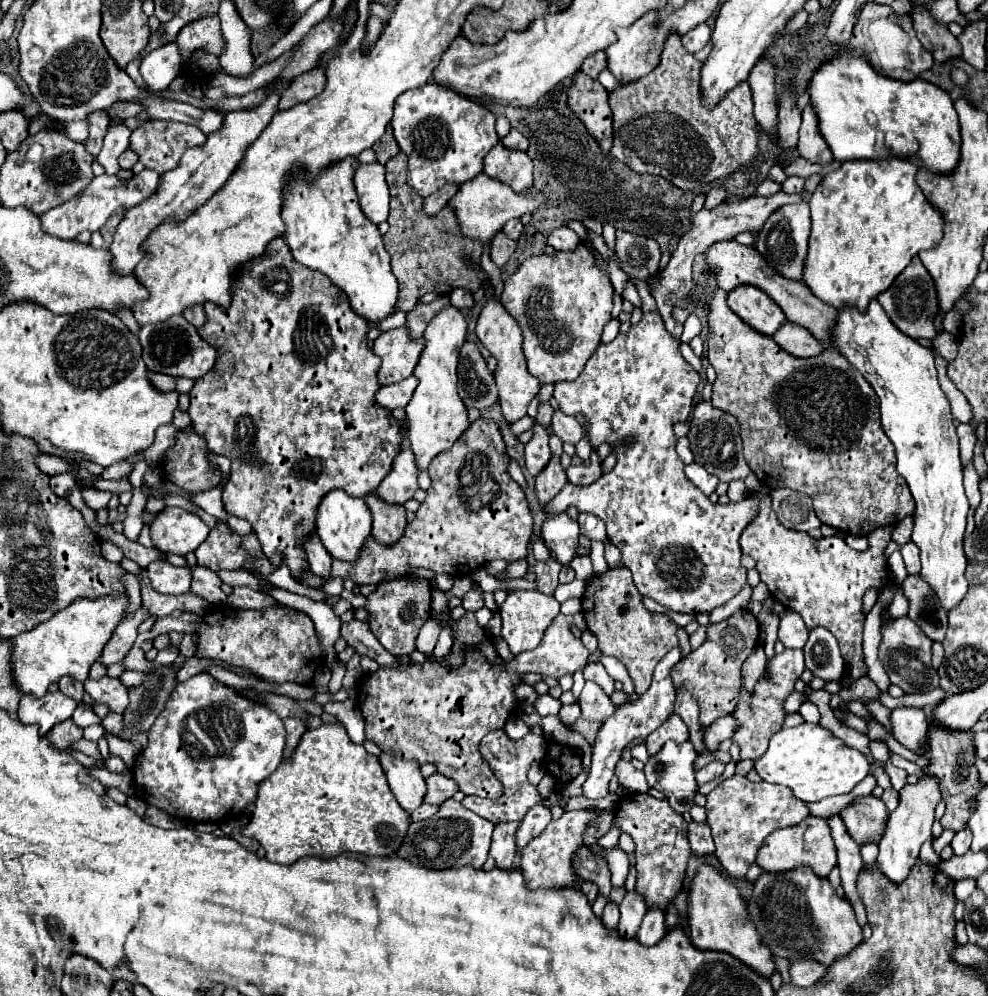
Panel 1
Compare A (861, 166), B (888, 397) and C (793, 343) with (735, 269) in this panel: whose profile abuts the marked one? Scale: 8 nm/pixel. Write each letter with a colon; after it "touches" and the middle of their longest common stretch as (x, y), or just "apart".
A: touches (818, 297)
B: touches (832, 327)
C: touches (808, 330)

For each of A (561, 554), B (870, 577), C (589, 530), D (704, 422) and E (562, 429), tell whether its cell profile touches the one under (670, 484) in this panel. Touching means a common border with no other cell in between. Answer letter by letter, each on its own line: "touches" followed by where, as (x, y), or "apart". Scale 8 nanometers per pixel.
A: touches (556, 512)
B: touches (747, 524)
C: touches (599, 519)
D: touches (690, 414)
E: touches (565, 412)

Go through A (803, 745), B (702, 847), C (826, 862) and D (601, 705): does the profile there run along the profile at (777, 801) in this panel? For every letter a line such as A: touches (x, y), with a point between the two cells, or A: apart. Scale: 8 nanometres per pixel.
A: touches (787, 787)
B: touches (711, 835)
C: touches (776, 829)
D: apart

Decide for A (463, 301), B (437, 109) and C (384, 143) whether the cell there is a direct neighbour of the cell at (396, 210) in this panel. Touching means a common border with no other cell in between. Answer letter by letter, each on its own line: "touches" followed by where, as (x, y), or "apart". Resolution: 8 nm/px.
A: touches (461, 287)
B: touches (407, 174)
C: touches (392, 157)

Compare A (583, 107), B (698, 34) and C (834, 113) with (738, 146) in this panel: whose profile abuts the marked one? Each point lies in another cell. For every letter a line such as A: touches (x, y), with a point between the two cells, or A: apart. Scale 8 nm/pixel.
A: touches (612, 122)
B: touches (685, 48)
C: apart

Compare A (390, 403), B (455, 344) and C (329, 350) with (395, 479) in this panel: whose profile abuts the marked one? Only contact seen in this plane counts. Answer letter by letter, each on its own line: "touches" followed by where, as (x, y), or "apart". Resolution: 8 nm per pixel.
A: apart
B: touches (415, 463)
C: touches (391, 467)

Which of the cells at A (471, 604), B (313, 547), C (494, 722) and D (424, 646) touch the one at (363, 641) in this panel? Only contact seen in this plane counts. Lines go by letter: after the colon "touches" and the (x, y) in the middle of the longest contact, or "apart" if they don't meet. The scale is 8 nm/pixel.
A: apart
B: apart
C: touches (390, 666)
D: apart

